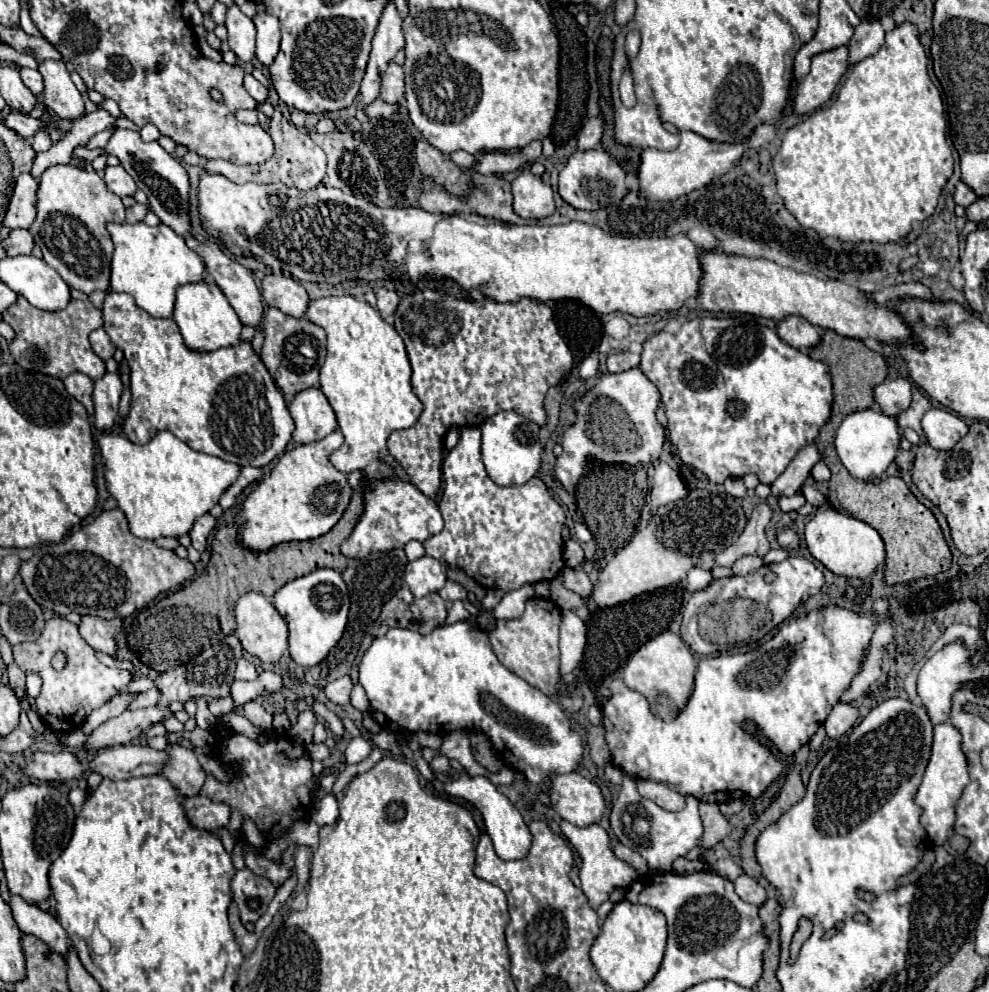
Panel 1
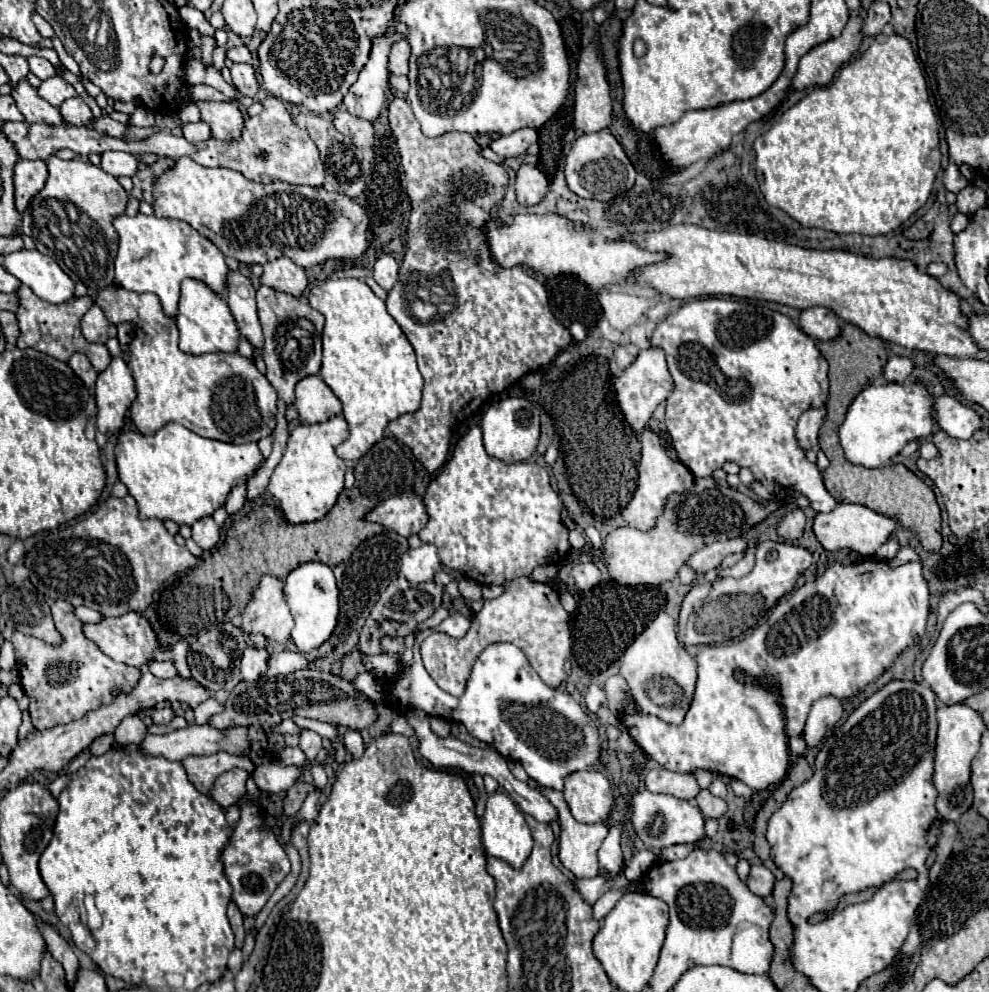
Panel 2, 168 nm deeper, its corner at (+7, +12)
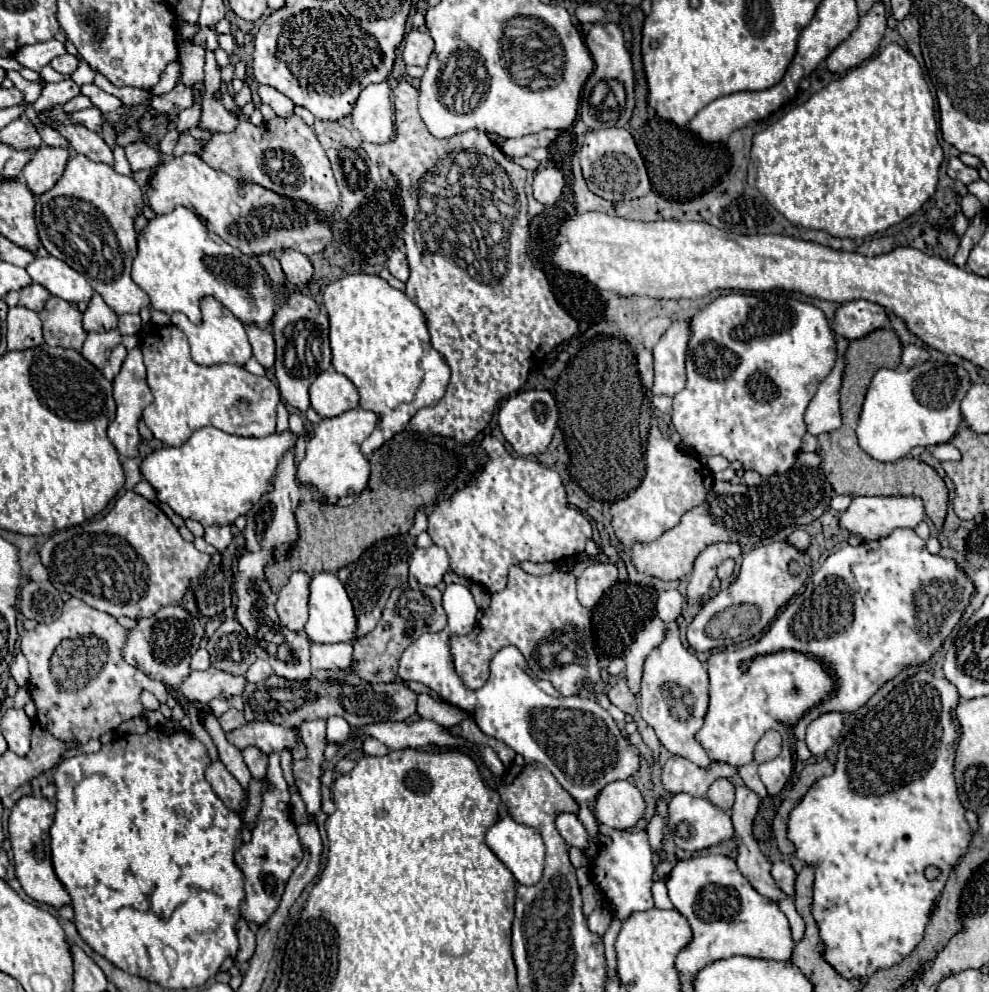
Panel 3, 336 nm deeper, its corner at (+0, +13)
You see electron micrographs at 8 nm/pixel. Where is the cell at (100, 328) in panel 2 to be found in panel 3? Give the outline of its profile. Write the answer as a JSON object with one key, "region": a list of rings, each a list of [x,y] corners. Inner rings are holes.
{"region":[[[94,295],[84,311],[84,329],[86,331],[108,331],[118,325],[118,315],[104,303],[100,295]]]}

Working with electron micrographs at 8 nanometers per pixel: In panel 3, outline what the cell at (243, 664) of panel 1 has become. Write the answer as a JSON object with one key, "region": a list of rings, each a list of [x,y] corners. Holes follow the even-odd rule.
{"region":[[[256,659],[256,661],[250,665],[250,669],[246,671],[246,679],[248,679],[250,683],[262,683],[262,681],[266,681],[272,673],[274,673],[272,667],[270,667],[264,659]]]}

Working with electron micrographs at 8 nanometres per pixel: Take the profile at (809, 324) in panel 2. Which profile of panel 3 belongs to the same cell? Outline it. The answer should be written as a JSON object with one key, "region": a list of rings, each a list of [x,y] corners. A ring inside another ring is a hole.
{"region":[[[850,301],[844,303],[838,311],[836,311],[836,319],[834,319],[834,333],[852,339],[860,339],[880,327],[886,327],[888,315],[886,309],[882,305],[870,303],[870,301]]]}

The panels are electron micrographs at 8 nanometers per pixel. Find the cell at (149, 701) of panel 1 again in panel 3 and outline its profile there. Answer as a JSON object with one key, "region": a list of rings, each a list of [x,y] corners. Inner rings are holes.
{"region":[[[200,649],[194,657],[192,657],[192,669],[208,669],[210,667],[210,655],[206,649]]]}

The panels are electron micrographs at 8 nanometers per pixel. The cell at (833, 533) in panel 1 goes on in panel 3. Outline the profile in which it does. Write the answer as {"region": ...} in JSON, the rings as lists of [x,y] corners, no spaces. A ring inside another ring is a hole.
{"region":[[[892,495],[892,497],[854,497],[850,507],[842,513],[840,525],[848,529],[850,533],[858,535],[862,541],[868,539],[880,539],[884,535],[890,535],[896,527],[916,527],[924,521],[924,503],[920,497],[904,497],[904,495]]]}

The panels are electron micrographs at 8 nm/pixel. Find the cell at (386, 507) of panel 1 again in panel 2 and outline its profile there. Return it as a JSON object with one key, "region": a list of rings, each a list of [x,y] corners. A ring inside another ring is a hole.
{"region":[[[403,490],[369,510],[365,520],[381,524],[387,530],[409,538],[411,534],[417,534],[421,528],[425,528],[429,514],[419,494],[415,494],[413,490]]]}

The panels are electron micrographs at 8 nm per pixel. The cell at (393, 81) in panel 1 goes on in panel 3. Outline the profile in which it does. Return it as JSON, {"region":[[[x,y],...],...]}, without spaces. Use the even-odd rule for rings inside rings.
{"region":[[[412,29],[412,31],[406,35],[402,57],[404,57],[404,63],[406,63],[406,65],[426,67],[430,55],[432,55],[432,51],[434,51],[434,39],[432,39],[426,31]]]}

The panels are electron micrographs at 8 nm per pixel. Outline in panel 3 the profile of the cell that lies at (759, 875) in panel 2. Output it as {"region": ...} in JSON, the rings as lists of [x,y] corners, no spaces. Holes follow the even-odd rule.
{"region":[[[774,863],[774,865],[772,865],[772,877],[776,879],[778,887],[780,887],[786,895],[794,897],[796,871],[792,869],[792,865],[790,865],[790,863]]]}

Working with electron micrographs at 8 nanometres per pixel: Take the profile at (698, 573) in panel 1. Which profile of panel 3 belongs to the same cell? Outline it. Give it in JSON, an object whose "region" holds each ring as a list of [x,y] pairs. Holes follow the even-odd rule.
{"region":[[[676,589],[662,591],[656,601],[658,617],[668,623],[668,635],[652,655],[648,655],[642,675],[640,687],[640,715],[642,719],[656,731],[660,743],[672,753],[690,759],[700,767],[708,767],[710,757],[698,743],[696,735],[704,725],[704,717],[708,711],[708,673],[706,667],[698,661],[692,649],[686,649],[678,635],[676,617],[682,611],[684,597]]]}

